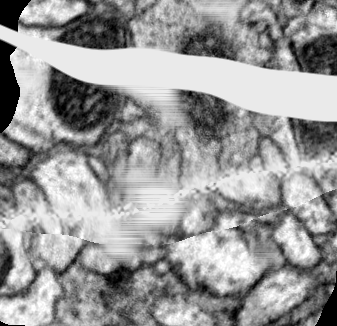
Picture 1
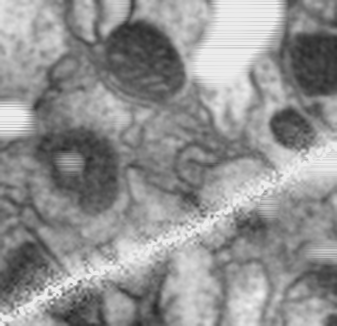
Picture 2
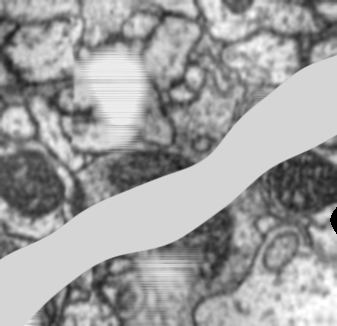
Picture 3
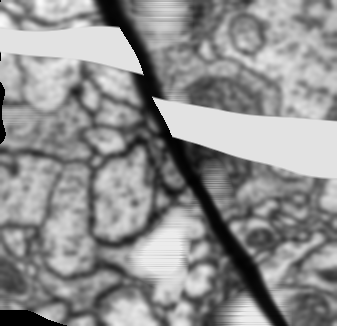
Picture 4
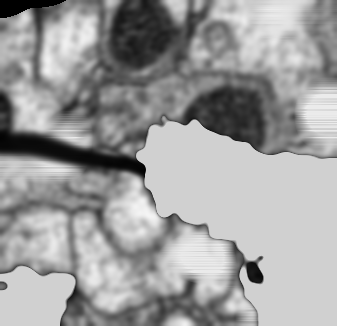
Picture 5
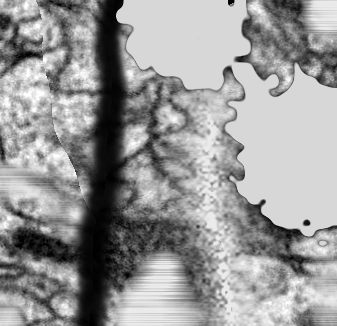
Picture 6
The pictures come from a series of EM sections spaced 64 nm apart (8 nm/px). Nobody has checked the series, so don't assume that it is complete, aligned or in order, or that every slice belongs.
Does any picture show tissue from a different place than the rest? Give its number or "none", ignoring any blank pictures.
none

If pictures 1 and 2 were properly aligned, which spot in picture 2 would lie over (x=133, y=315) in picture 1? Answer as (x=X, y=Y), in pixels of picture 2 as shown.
(x=278, y=260)

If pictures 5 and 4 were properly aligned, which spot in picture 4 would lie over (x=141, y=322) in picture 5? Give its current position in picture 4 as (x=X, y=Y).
(x=90, y=294)

